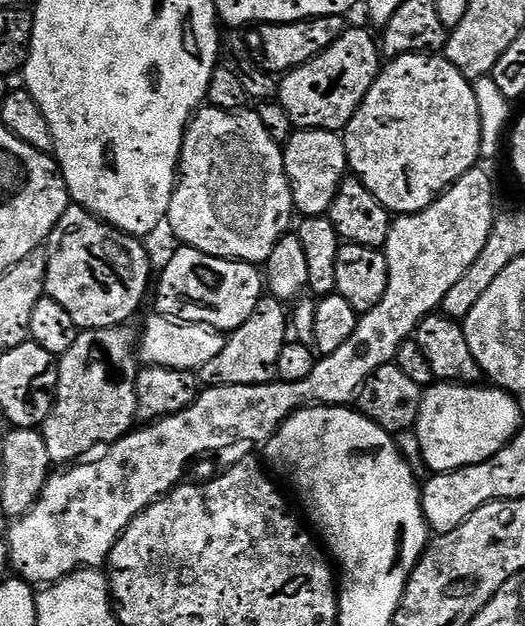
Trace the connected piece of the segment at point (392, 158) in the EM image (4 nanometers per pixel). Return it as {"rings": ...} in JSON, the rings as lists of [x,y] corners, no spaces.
{"rings":[[[408,53],[402,57],[392,58],[382,68],[381,73],[371,87],[371,91],[367,91],[363,103],[355,111],[355,115],[350,119],[348,125],[345,126],[343,140],[345,150],[349,156],[349,168],[352,176],[358,177],[367,187],[367,191],[371,191],[371,195],[375,195],[375,199],[379,199],[379,203],[383,203],[383,207],[388,209],[390,214],[418,213],[426,209],[431,202],[437,200],[450,185],[453,185],[467,171],[471,171],[482,160],[479,103],[475,103],[475,91],[472,84],[463,75],[459,75],[459,71],[455,71],[455,67],[451,67],[451,63],[444,55]]]}

